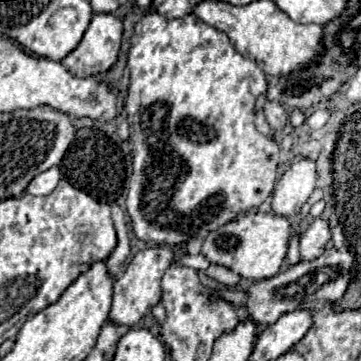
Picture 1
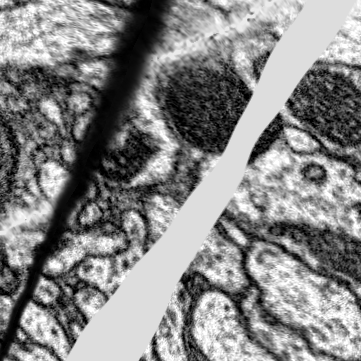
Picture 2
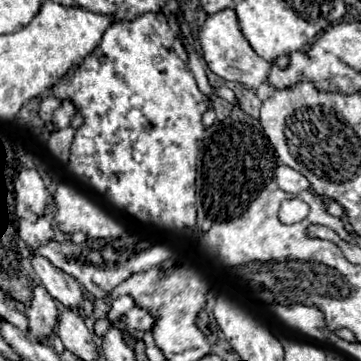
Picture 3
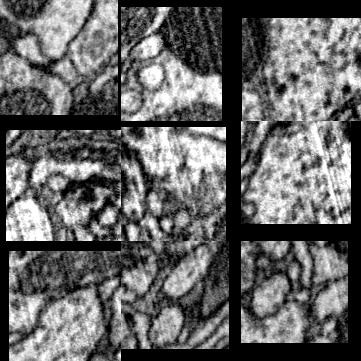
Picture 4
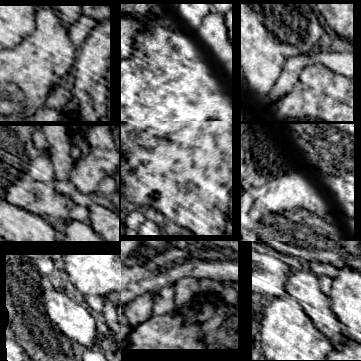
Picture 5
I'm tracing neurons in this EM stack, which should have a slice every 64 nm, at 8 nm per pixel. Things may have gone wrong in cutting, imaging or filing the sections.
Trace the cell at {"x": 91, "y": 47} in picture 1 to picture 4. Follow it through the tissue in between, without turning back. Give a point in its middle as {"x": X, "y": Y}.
{"x": 106, "y": 29}

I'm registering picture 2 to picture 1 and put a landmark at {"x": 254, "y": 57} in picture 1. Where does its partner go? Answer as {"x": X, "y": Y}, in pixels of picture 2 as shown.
{"x": 98, "y": 52}

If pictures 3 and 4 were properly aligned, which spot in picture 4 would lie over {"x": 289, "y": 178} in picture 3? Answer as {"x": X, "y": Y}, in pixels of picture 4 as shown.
{"x": 152, "y": 45}

